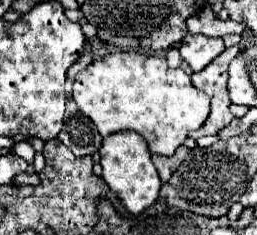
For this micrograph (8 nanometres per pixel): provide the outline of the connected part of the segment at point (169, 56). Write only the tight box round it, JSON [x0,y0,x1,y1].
[166,49,192,75]

